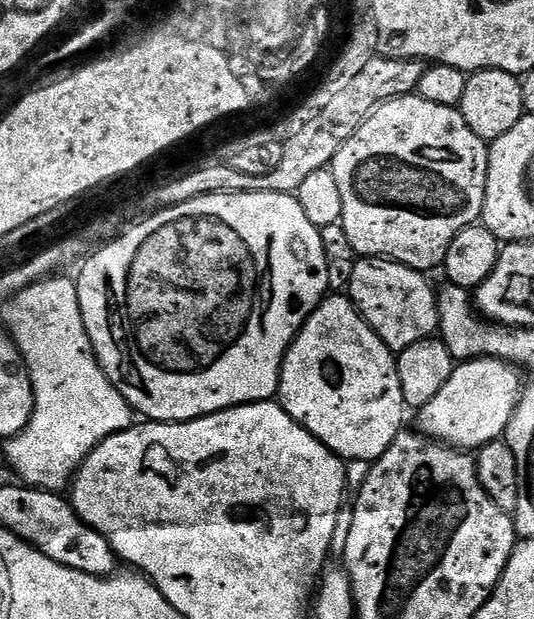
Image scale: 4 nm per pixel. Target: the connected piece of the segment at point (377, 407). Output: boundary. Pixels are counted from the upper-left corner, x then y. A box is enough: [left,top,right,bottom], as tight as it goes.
[277,296,407,464]

